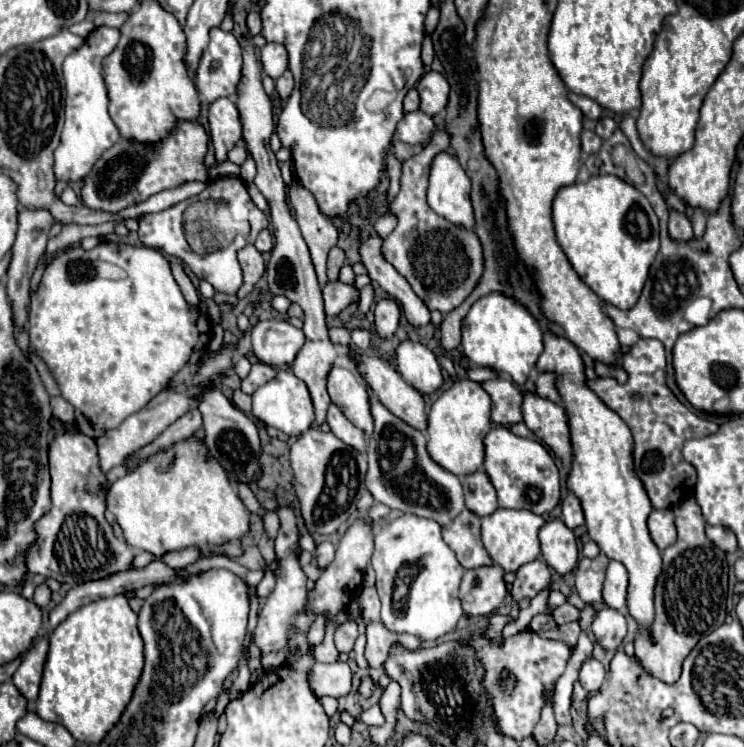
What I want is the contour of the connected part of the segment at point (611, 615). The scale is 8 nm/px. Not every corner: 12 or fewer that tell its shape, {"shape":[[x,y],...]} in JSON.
{"shape":[[605,606],[591,630],[605,650],[617,650],[627,634],[623,612]]}

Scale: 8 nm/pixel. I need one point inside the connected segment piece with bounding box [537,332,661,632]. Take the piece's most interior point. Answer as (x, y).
(616, 506)

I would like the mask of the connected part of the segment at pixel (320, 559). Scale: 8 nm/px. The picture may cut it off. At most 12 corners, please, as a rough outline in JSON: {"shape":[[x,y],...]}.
{"shape":[[331,542],[317,544],[315,560],[321,570],[335,558]]}

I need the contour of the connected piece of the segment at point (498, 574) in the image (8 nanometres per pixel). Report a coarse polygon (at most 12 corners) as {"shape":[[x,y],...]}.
{"shape":[[497,564],[465,570],[459,598],[489,616],[507,596]]}

